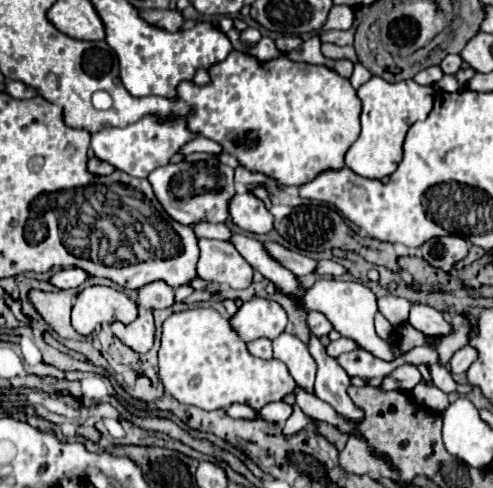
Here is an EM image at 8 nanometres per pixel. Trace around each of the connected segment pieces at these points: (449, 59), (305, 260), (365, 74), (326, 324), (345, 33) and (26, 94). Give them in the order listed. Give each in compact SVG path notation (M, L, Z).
M448 54L448 56L442 60L440 68L442 68L442 72L444 72L444 74L456 74L456 72L460 70L460 64L462 64L462 58L460 58L460 56Z
M266 242L264 246L268 248L268 252L270 252L278 262L282 262L282 264L284 264L288 270L292 270L296 276L312 274L312 272L316 272L316 268L318 268L318 260L308 258L308 256L300 256L300 254L288 250L288 248L284 248L284 246L280 246L280 244Z
M356 62L354 64L354 72L352 72L352 76L350 76L350 82L352 82L352 86L354 88L360 88L364 82L368 82L372 78L372 74L360 64L360 62Z
M314 310L314 312L308 312L308 328L310 328L312 334L316 334L320 338L320 336L330 334L332 324L330 324L330 320L322 312Z
M356 24L352 26L352 30L328 30L328 32L320 34L320 40L332 42L332 44L338 44L338 46L346 46L346 44L352 44L354 30L356 30Z
M10 80L6 84L6 92L12 98L34 98L34 96L38 96L38 92L32 86L26 86L24 82L14 82L14 80Z

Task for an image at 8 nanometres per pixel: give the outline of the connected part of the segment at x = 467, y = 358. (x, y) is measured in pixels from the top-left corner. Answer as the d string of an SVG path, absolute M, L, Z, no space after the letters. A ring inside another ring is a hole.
M465 346L458 350L450 360L451 372L454 374L464 373L470 368L472 360L477 358L477 350L471 346Z

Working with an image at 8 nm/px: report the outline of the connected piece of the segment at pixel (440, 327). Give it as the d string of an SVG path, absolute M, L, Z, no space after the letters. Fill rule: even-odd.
M414 304L408 322L426 336L448 336L448 332L452 332L452 324L446 320L444 312L426 304Z

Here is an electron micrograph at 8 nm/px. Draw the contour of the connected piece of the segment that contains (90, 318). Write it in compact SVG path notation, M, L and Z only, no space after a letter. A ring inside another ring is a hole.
M88 286L78 294L78 302L72 308L72 326L76 328L78 334L88 336L88 332L92 332L88 328L90 326L94 328L94 324L102 324L102 322L110 324L110 322L116 322L116 320L130 324L130 322L136 320L136 316L138 316L138 306L124 292L110 288L110 286Z

